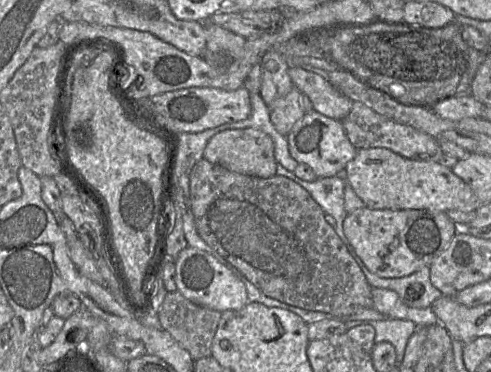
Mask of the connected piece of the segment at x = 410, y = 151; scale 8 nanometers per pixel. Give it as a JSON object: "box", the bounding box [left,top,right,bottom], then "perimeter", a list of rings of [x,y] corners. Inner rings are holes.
{"box":[342,102,443,162],"perimeter":[[[353,102],[351,111],[342,120],[342,124],[348,139],[356,149],[386,148],[407,159],[431,162],[438,162],[443,155],[438,138],[388,119],[361,102]]]}

